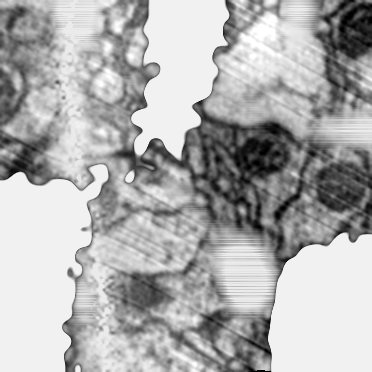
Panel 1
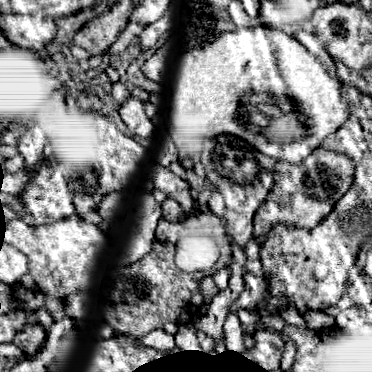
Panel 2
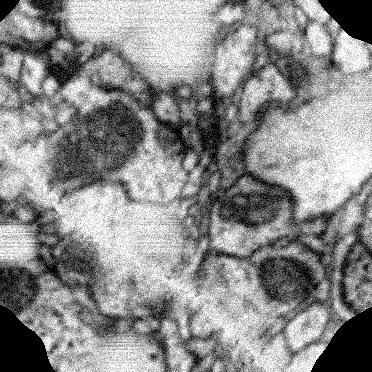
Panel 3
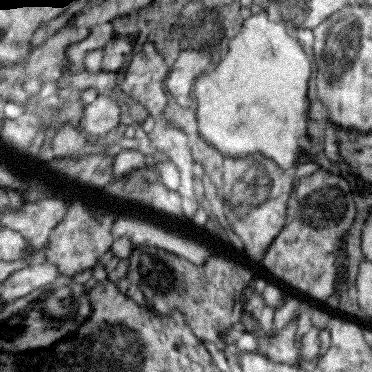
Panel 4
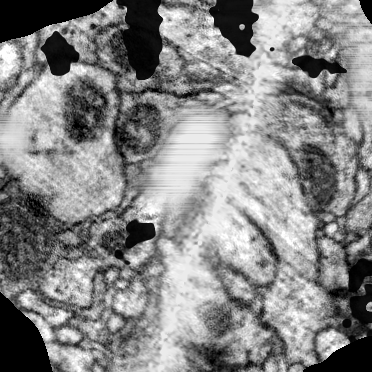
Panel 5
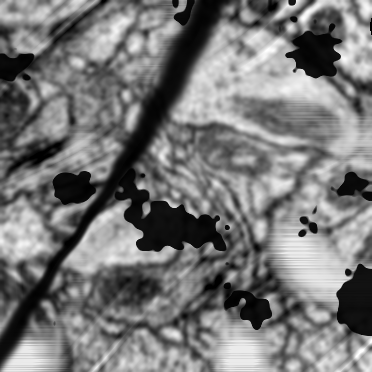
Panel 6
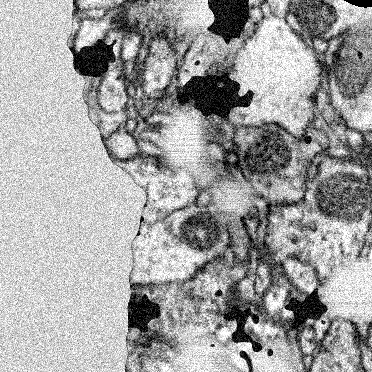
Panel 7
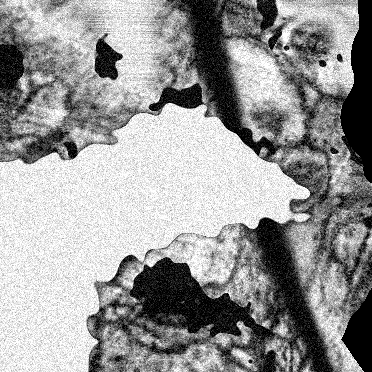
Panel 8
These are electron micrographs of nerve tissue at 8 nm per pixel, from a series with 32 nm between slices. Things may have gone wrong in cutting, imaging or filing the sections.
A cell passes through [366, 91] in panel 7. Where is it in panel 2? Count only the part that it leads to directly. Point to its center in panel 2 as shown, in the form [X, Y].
[349, 34]

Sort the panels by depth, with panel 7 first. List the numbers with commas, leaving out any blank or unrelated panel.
7, 3, 4, 1, 8, 6, 5, 2

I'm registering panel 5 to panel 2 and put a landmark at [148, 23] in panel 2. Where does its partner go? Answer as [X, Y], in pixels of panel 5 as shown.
[44, 319]

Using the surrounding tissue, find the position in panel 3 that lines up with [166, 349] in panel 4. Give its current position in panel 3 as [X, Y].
[52, 303]

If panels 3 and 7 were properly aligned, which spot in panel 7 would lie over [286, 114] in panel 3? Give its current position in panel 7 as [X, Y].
[227, 67]

